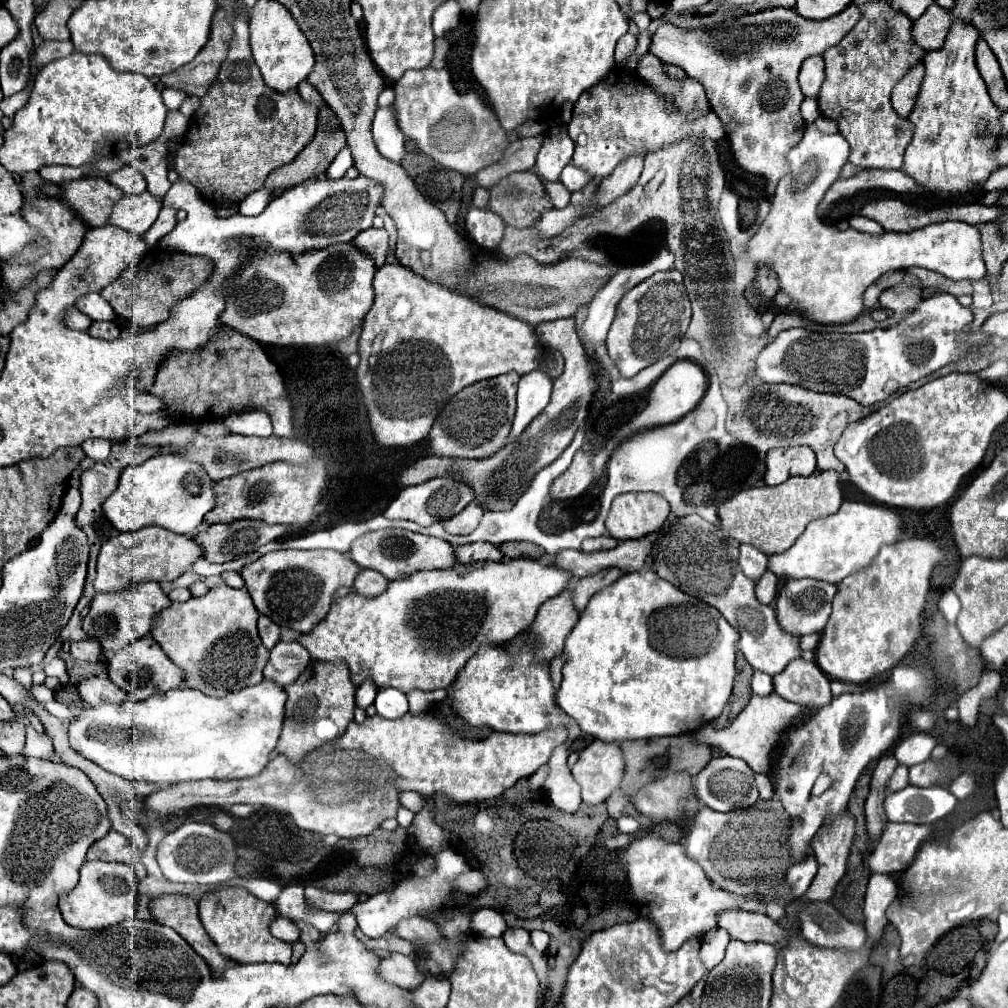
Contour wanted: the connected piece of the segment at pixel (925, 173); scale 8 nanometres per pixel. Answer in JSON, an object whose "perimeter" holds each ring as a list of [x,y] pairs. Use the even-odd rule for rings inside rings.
{"perimeter":[[[954,20],[940,50],[924,56],[926,76],[910,114],[914,124],[912,142],[904,154],[904,172],[928,192],[958,196],[978,190],[998,168],[992,154],[1002,136],[1002,110],[994,106],[986,84],[976,68],[976,42],[980,32],[972,24]]]}

